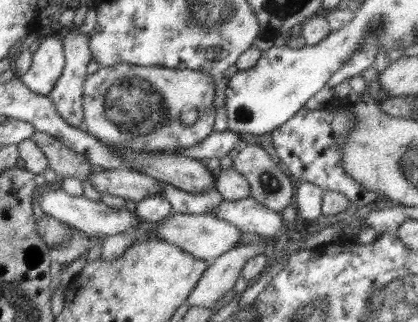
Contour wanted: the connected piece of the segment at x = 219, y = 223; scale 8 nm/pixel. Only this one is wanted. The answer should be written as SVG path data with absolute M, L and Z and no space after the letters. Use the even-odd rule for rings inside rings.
M175 212L175 214L170 214L167 218L165 218L162 221L158 222L159 226L157 226L157 231L154 232L154 235L148 237L148 236L143 236L144 239L147 238L151 238L151 237L155 237L155 238L159 238L160 240L163 240L167 243L176 245L177 247L181 248L182 250L185 250L187 253L190 253L191 255L194 255L196 258L202 259L206 261L206 264L209 266L211 265L216 259L217 257L219 257L220 255L223 255L226 251L229 251L230 249L233 249L234 245L237 245L240 241L241 241L241 235L242 235L242 231L235 226L232 226L230 223L224 222L222 219L219 219L218 217L209 215L209 214L199 214L199 215L189 215L187 213L181 213L181 212Z

